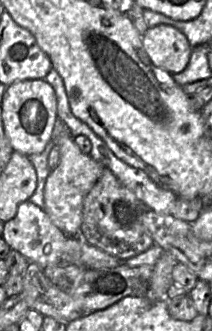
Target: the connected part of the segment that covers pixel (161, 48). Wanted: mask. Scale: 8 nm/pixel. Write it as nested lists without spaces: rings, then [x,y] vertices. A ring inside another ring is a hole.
[[[168,24],[148,28],[142,43],[152,63],[171,74],[186,68],[193,49],[185,34]]]

